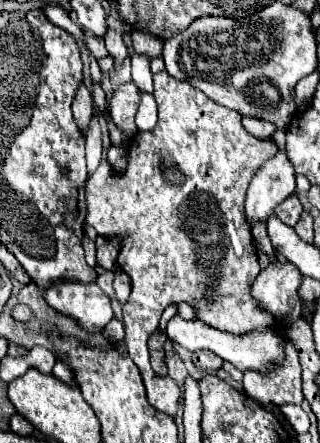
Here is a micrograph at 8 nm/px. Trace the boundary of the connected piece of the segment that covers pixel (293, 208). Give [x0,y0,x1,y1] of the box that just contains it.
[276,196,302,226]

